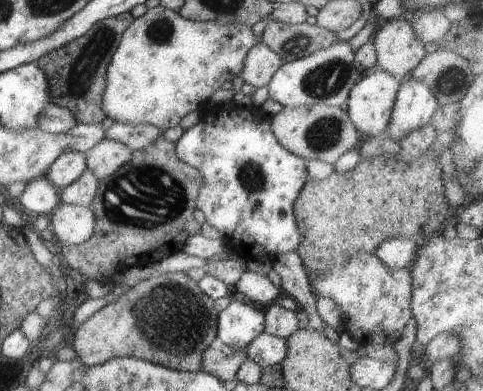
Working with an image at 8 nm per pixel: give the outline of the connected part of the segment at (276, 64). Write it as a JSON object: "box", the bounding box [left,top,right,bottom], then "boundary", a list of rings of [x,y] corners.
{"box":[239,41,284,88],"boundary":[[[259,41],[244,55],[239,76],[243,83],[250,83],[254,88],[260,88],[267,85],[283,62],[284,59],[279,53]]]}

